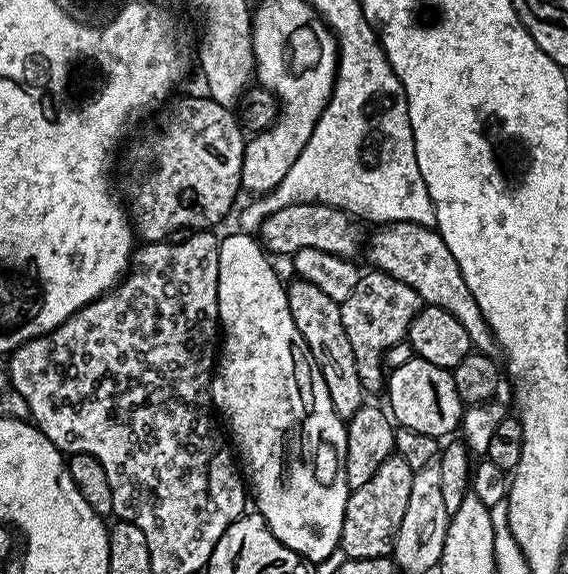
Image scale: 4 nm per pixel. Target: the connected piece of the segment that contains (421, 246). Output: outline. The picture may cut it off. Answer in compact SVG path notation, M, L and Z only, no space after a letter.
M388 223L376 226L372 231L375 232L372 233L371 240L368 243L366 240L365 243L365 255L367 251L368 257L371 258L370 266L376 271L381 271L388 274L389 277L397 278L405 285L409 285L409 288L420 295L426 306L440 307L453 313L453 317L457 317L457 321L461 321L465 333L469 333L472 348L478 354L494 356L497 351L497 344L489 329L489 321L485 321L485 317L481 313L481 305L477 305L473 293L469 293L469 285L465 285L465 277L461 277L461 265L457 265L457 257L453 257L453 253L449 253L449 245L445 245L445 241L439 236L438 230L416 223Z

